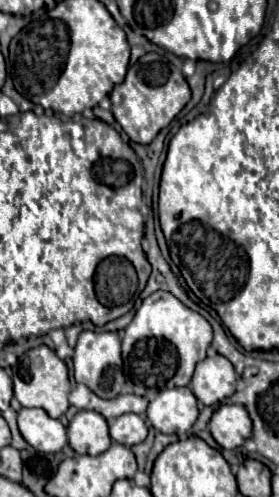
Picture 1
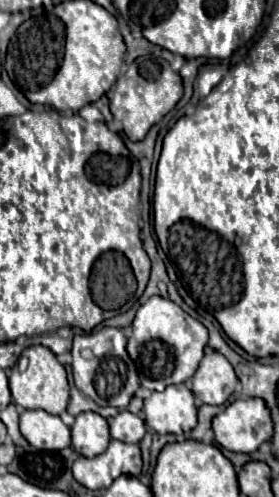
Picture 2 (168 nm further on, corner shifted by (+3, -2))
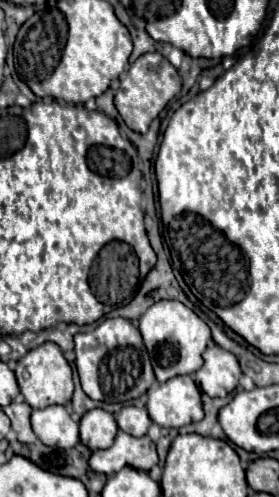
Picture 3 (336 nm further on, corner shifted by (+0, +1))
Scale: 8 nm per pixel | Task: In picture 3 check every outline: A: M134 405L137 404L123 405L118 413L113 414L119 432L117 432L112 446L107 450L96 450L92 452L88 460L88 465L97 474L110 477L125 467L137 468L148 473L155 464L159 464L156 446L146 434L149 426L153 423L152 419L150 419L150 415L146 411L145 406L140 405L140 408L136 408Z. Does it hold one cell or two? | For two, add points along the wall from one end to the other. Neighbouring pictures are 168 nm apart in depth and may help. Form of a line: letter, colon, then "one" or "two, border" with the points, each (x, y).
A: two, border (119, 431), (125, 431), (136, 437), (146, 435)

